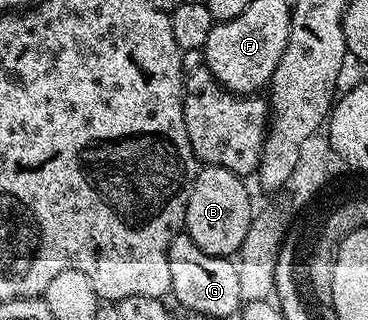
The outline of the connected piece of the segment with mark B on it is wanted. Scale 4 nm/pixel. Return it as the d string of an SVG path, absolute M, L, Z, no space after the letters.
M204 166L195 173L188 195L183 231L202 250L206 250L206 254L232 258L242 246L254 217L252 200L244 184L247 183L241 177L225 168Z

